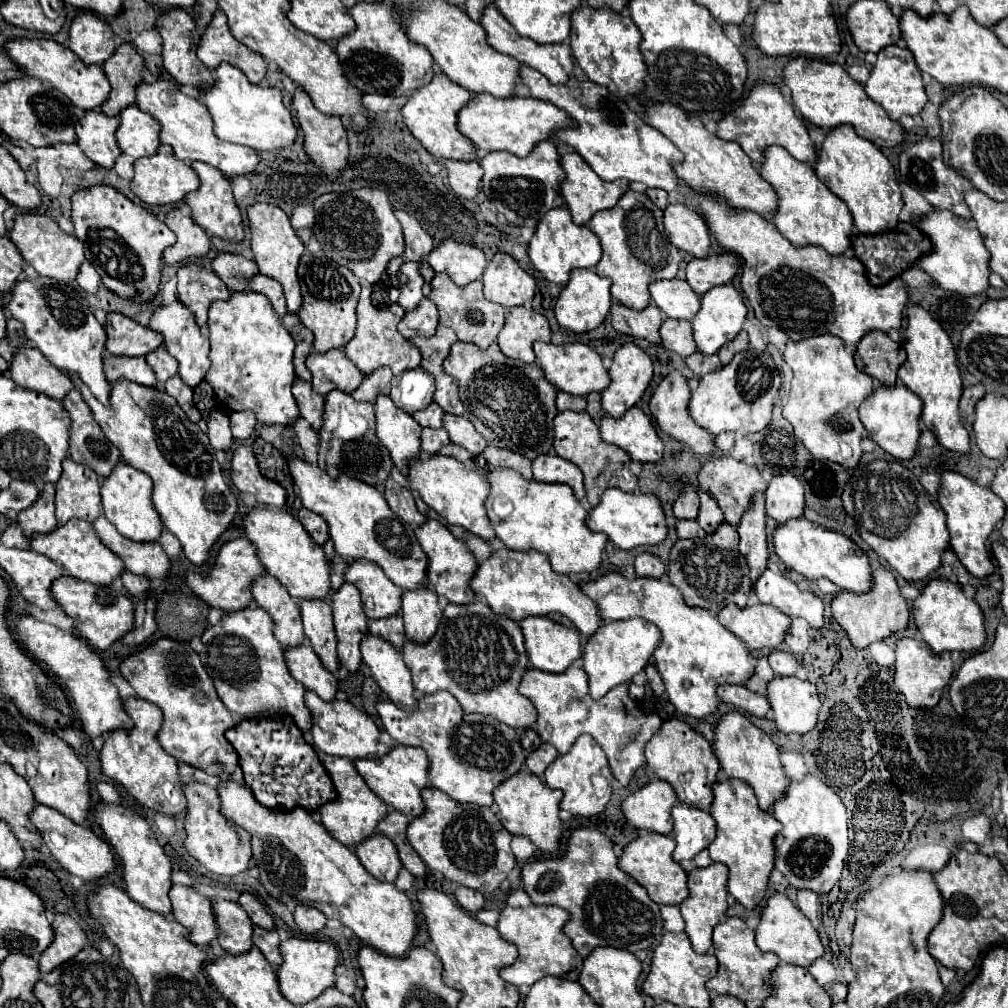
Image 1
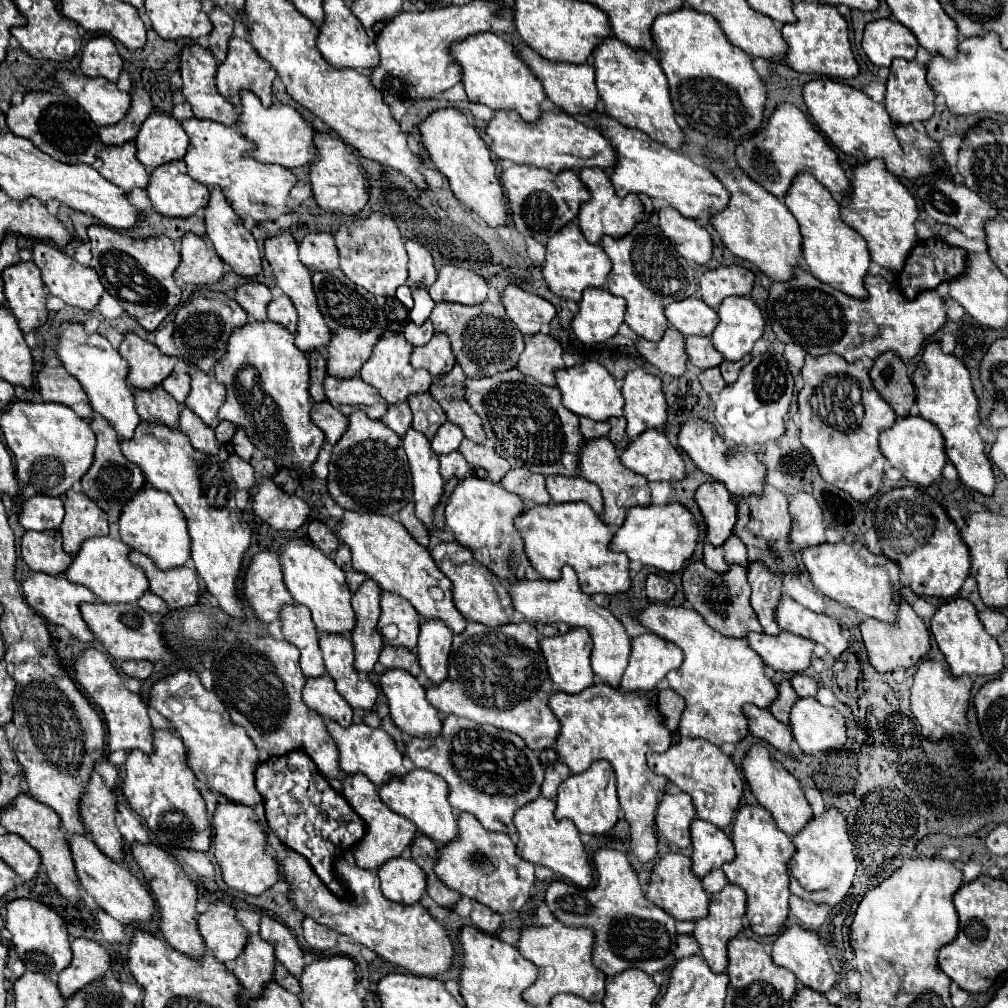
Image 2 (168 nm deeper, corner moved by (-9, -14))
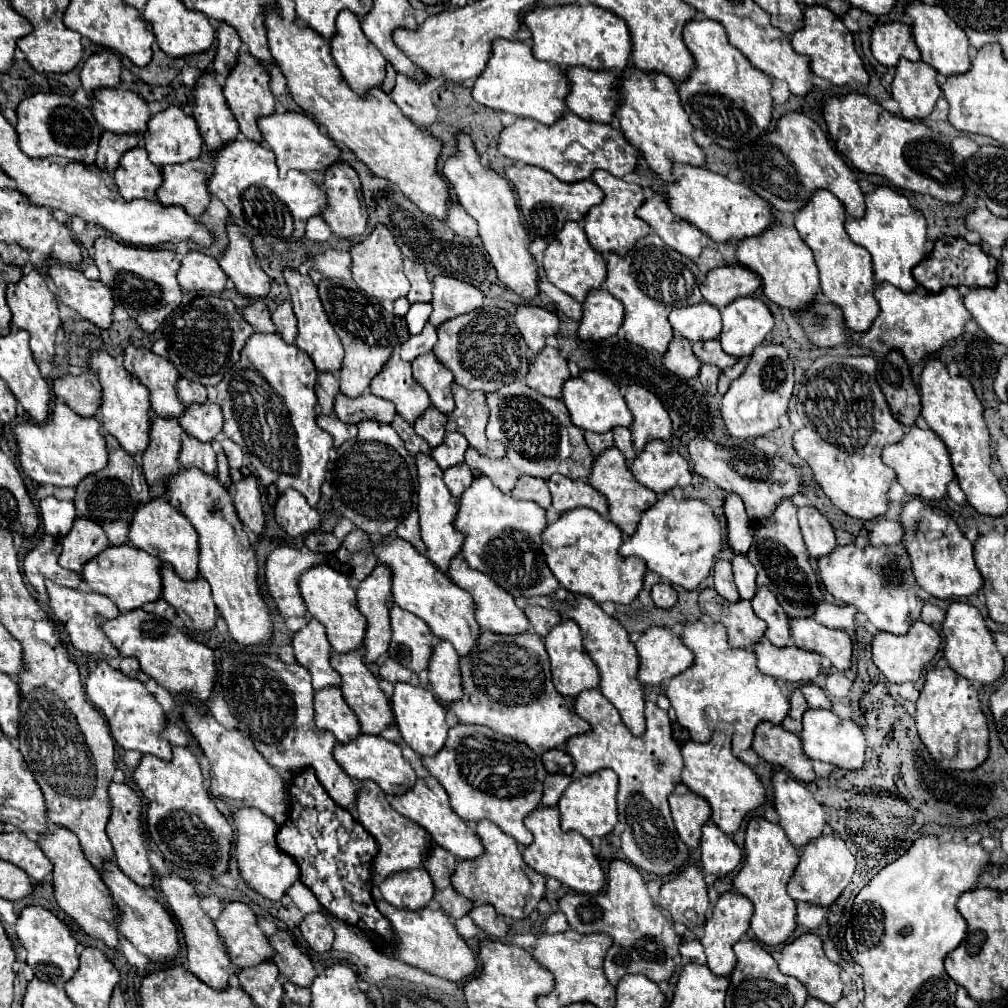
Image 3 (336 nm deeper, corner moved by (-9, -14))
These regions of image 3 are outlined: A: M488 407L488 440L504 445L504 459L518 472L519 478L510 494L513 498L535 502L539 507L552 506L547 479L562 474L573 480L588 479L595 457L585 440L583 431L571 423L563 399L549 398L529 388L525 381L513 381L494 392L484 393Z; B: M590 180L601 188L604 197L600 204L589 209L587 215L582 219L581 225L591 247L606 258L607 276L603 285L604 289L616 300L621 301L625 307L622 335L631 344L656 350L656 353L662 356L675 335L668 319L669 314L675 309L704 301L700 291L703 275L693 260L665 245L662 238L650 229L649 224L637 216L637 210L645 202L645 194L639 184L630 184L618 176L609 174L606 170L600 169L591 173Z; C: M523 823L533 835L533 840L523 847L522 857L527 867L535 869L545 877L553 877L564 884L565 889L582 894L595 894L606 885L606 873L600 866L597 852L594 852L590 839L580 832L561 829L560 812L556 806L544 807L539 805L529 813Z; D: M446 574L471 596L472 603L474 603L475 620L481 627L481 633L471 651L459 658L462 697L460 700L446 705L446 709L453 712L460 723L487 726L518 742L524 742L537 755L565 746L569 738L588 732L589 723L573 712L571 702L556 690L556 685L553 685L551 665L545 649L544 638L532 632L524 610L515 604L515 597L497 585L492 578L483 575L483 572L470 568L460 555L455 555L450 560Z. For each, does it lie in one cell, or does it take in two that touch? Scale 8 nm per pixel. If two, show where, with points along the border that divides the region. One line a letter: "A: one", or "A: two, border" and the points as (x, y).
A: two, border (520, 475), (534, 475), (541, 477), (545, 481)
B: two, border (651, 230), (646, 235), (637, 239), (623, 254), (608, 251), (604, 255)
C: one
D: two, border (530, 630), (516, 634), (494, 633), (488, 630), (481, 631)

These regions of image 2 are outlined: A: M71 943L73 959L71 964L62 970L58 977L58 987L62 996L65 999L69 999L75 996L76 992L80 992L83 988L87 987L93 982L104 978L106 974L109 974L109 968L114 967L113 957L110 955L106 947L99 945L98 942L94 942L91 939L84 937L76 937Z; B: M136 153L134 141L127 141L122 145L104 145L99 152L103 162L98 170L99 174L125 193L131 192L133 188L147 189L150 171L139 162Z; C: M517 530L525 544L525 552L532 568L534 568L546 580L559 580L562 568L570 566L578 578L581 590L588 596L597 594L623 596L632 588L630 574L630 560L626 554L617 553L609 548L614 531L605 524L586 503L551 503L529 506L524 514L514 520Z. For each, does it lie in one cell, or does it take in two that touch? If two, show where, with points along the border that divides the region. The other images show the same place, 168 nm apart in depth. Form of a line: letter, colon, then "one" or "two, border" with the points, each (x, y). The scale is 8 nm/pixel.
A: one
B: one
C: one

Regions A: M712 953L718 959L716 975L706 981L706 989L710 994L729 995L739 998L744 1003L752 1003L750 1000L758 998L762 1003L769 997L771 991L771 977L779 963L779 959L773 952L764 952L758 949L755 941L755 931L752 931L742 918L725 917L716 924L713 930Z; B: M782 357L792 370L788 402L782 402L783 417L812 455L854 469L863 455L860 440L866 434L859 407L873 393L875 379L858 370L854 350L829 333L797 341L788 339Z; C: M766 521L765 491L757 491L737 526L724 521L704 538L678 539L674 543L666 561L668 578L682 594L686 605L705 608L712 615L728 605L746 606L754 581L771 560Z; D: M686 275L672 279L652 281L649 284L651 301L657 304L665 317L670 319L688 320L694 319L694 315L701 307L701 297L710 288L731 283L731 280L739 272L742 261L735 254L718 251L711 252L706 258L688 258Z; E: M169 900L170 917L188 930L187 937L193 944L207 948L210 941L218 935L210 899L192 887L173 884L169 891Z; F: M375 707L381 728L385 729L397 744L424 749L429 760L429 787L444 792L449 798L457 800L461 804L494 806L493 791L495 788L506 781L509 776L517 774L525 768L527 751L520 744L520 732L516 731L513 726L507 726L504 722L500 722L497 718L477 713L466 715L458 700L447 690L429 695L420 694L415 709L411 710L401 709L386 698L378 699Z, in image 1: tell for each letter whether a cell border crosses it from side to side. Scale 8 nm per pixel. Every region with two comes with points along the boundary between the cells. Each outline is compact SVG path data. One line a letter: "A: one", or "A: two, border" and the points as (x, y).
A: one
B: one
C: two, border (737, 526), (738, 551), (746, 560), (746, 564), (749, 567), (749, 577), (753, 582)
D: two, border (683, 277), (690, 287), (700, 297)
E: one
F: one

